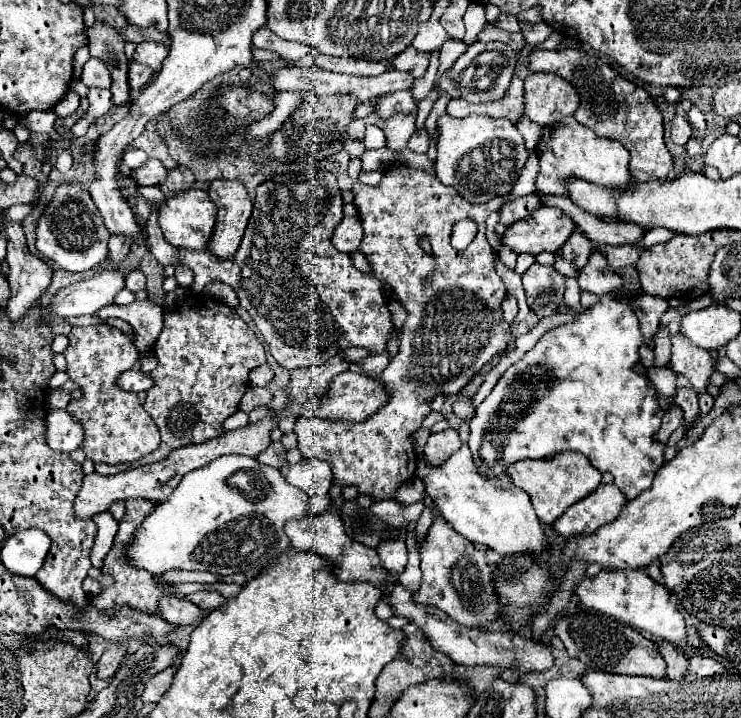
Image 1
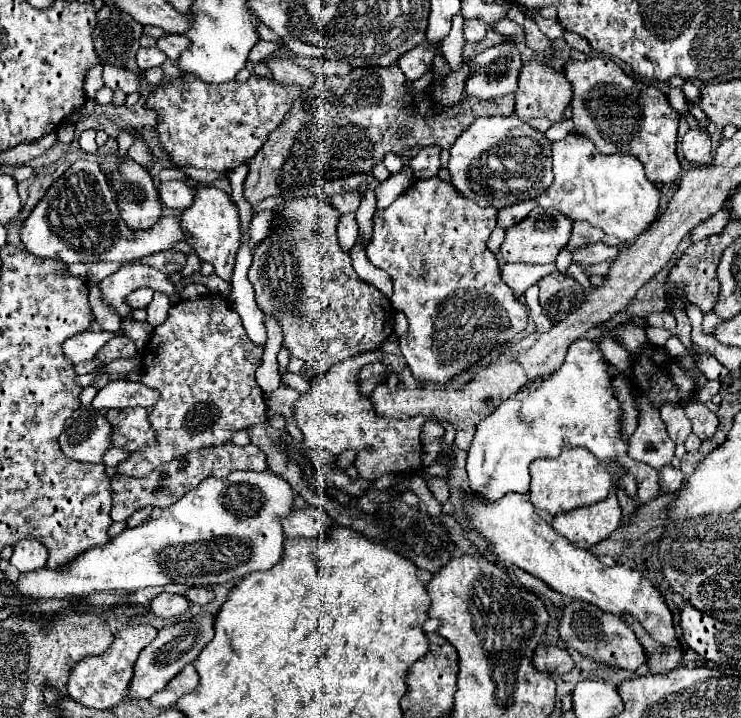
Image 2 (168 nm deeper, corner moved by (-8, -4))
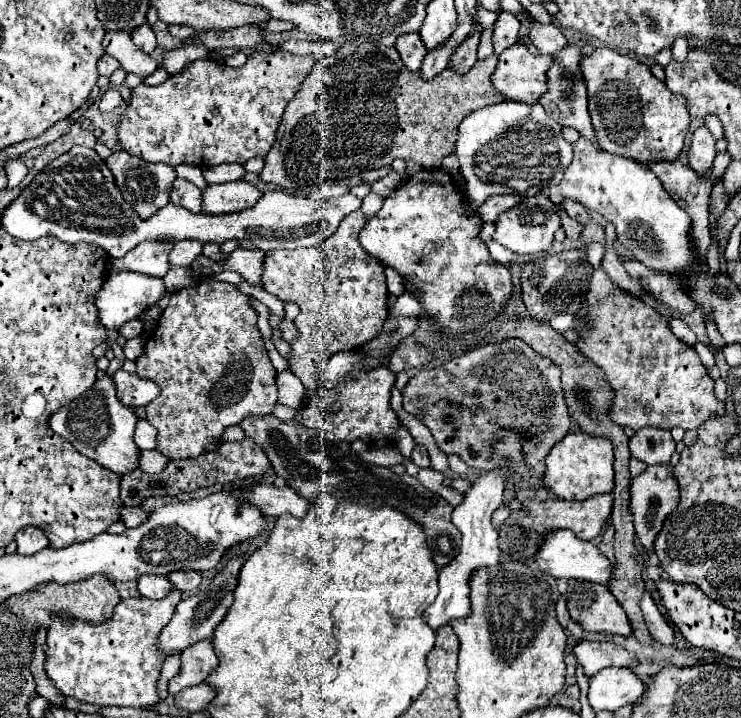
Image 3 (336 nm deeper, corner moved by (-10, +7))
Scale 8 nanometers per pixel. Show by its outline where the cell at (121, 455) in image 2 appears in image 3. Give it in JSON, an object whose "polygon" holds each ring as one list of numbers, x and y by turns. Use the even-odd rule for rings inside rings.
{"polygon":[[138,420,134,432,134,444,140,450,152,450,156,446,156,430,148,424,148,420]]}

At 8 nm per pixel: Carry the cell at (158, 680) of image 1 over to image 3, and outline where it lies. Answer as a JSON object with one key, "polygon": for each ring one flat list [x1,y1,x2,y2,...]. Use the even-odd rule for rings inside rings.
{"polygon":[[210,640,196,642,180,654,180,672,168,682,168,692,174,696,184,688,202,684,206,676,216,668,218,658,212,650]]}

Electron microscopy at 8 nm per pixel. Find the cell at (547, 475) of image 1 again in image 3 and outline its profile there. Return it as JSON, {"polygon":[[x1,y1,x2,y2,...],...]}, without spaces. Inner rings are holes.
{"polygon":[[568,432,558,444,552,446,546,456,546,472,544,472,544,488,548,488,558,498,566,500,586,500,594,494,612,492,614,488,614,454,612,444,606,438,594,438,584,432]]}

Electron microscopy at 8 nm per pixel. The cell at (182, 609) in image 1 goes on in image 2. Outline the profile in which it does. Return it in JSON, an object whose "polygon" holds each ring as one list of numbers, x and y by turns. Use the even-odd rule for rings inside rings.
{"polygon":[[160,593,150,601,150,611,160,617,176,617,180,613,186,613,190,601,182,595,174,593]]}

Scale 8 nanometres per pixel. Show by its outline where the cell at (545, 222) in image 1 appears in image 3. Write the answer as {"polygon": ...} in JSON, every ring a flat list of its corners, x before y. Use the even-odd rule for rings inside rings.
{"polygon":[[536,194,536,196,526,196,520,206,504,212,504,216,500,216,500,220,496,220,494,240,498,244,502,244,504,248,520,254,520,256,524,256,524,254,540,254,540,252,546,252,552,246,554,234,560,228,562,228,562,224,560,224,558,204,554,204,544,194]]}

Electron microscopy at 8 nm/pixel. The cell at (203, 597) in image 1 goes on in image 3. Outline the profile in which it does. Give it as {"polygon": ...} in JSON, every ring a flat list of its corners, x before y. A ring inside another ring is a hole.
{"polygon":[[172,572,172,576,168,576,168,580,178,588,178,590,194,590,200,586,200,578,202,574,200,572]]}

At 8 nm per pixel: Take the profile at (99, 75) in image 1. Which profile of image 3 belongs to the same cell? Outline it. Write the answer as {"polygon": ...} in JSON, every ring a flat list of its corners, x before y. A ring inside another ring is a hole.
{"polygon":[[106,32,104,50,108,56,116,58,126,72,132,72,140,78,150,76,158,68,158,64,152,60,152,56,140,52,132,44,130,34,126,34,126,32]]}

